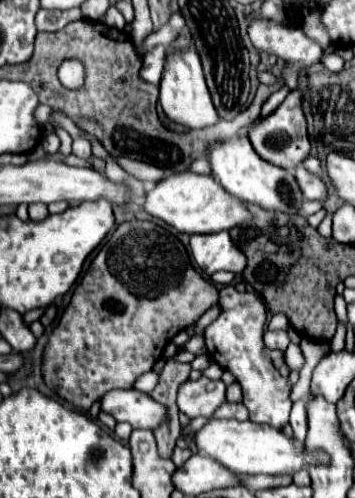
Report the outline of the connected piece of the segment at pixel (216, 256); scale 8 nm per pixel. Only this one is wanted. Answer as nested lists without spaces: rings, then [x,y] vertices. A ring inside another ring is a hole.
[[[227,231],[213,235],[191,235],[191,251],[199,269],[207,275],[215,271],[241,273],[247,259],[245,253],[231,241]]]

